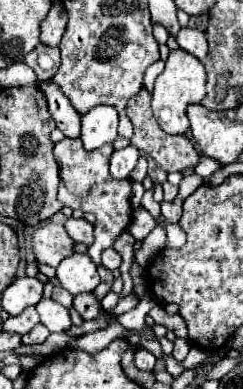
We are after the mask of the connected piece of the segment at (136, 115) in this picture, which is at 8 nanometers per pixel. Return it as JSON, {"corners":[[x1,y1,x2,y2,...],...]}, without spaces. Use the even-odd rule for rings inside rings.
{"corners":[[141,89,141,93,135,95,135,99,131,99,131,103,127,105,127,117,131,119,133,129,135,129,135,131,133,131,133,137,131,137,131,145,137,147,143,155,151,157,151,159,153,159,159,167,163,167,167,173,169,173,169,171,183,171,183,169,195,167,195,165,199,163,199,155,197,155,193,143,191,143,185,135,167,135,167,133,159,127,157,119,153,117,149,103,151,103,151,95,147,93,147,89]]}

